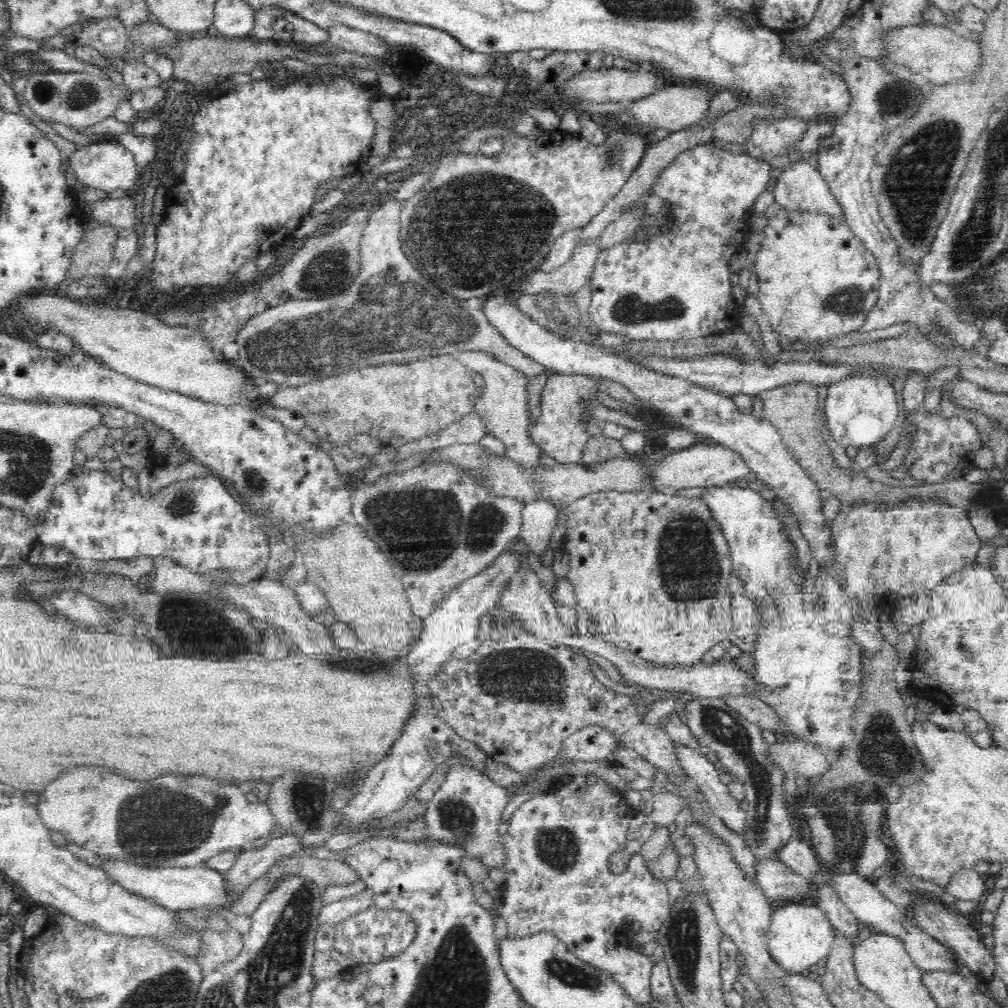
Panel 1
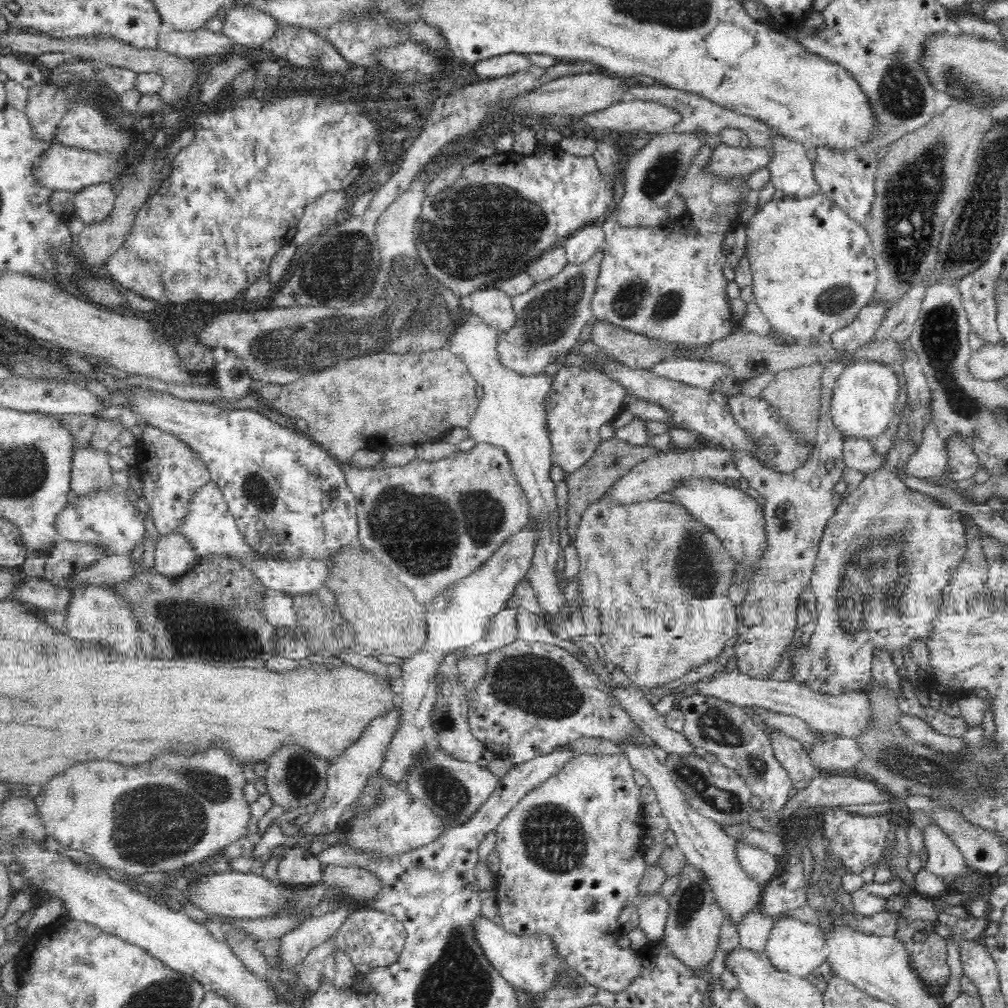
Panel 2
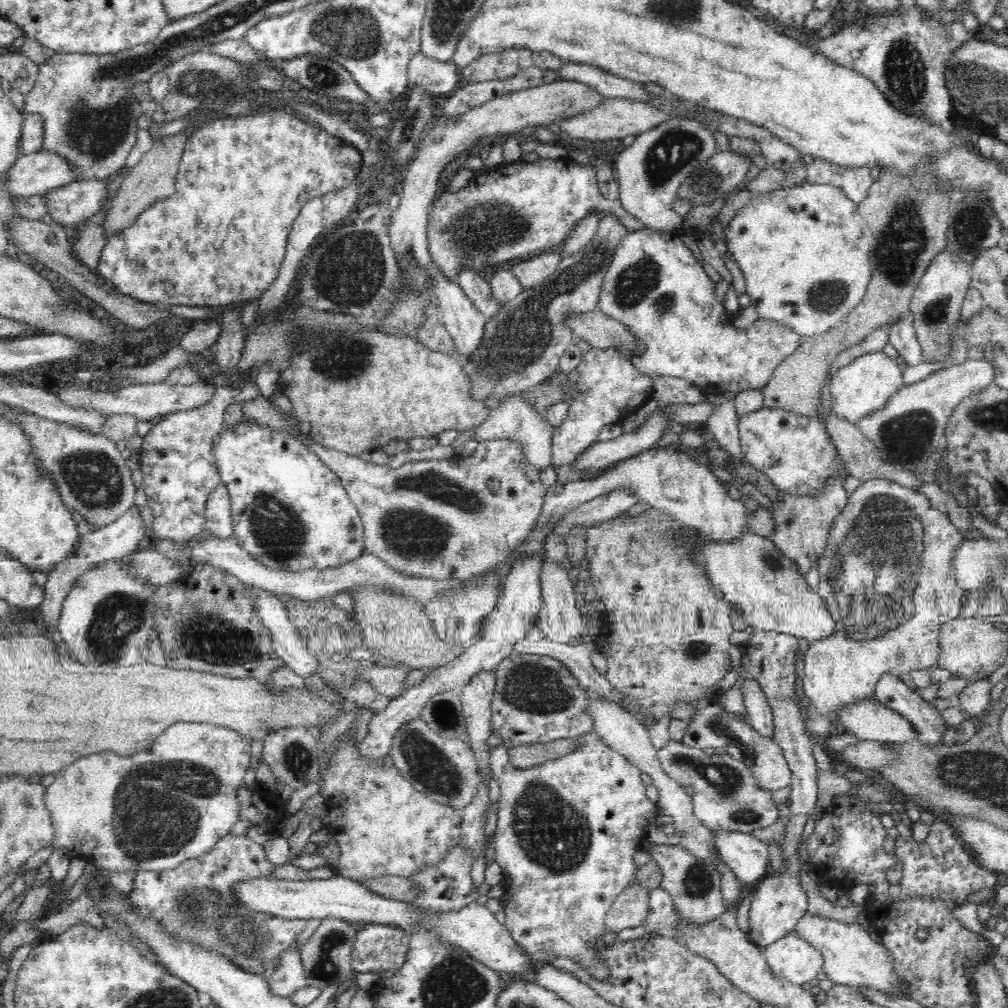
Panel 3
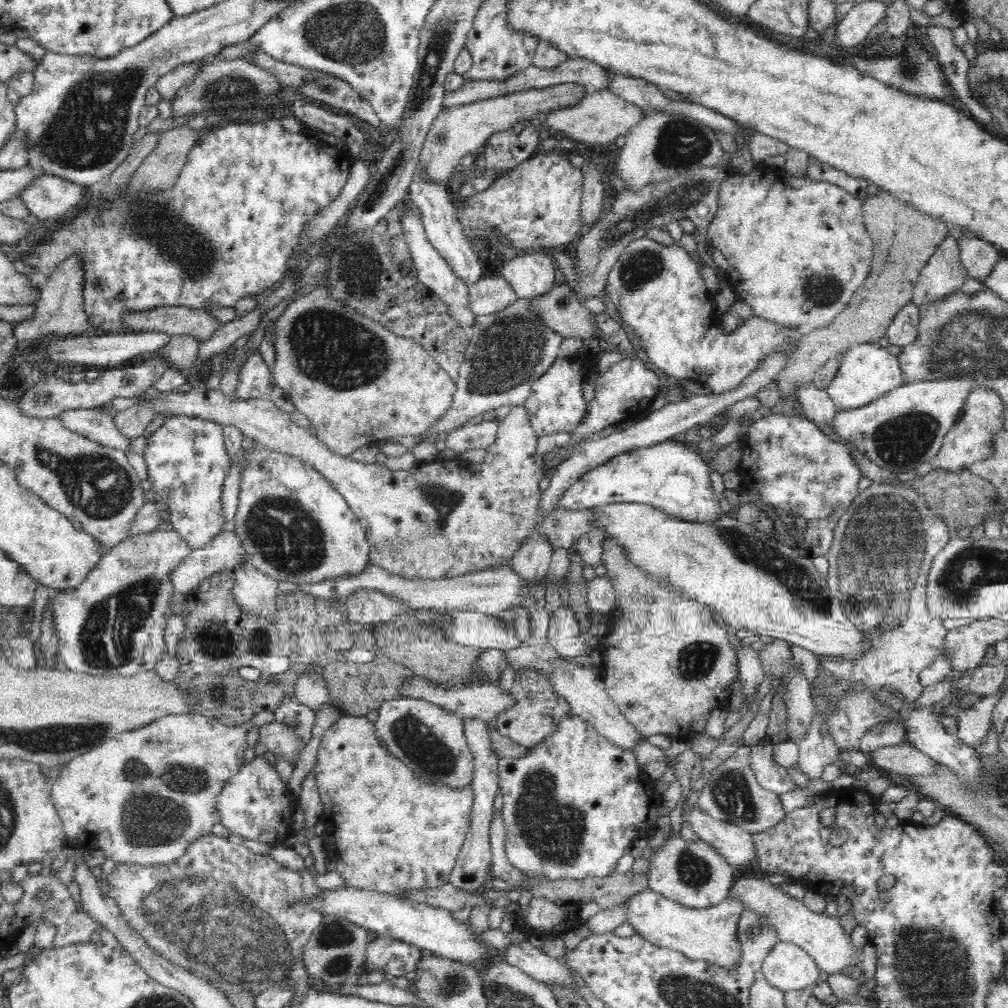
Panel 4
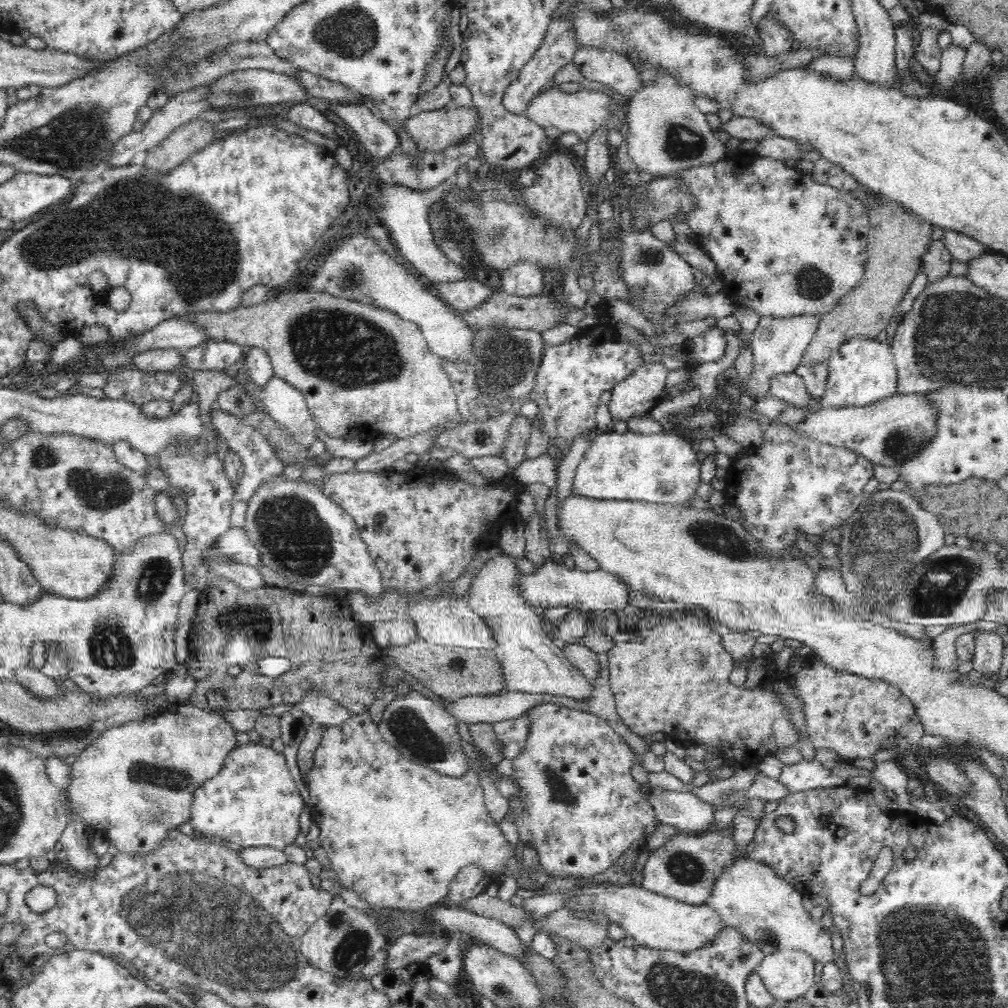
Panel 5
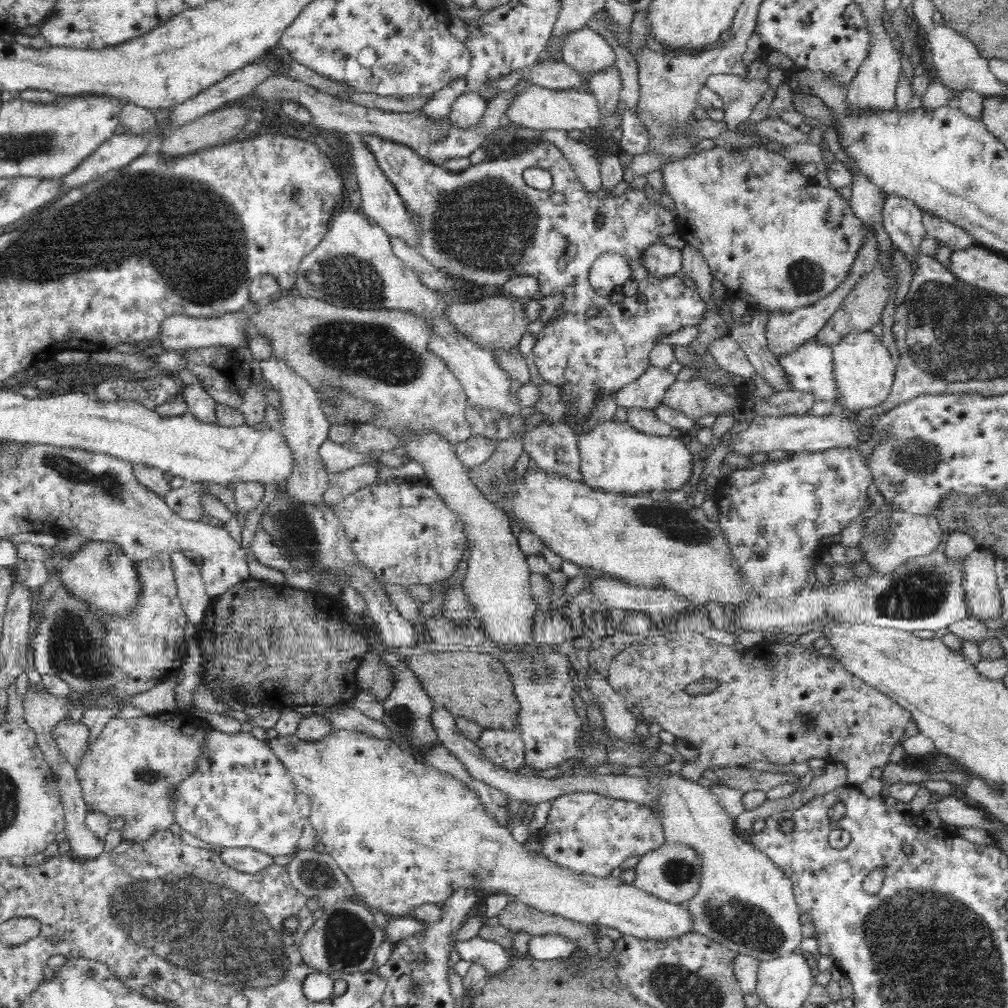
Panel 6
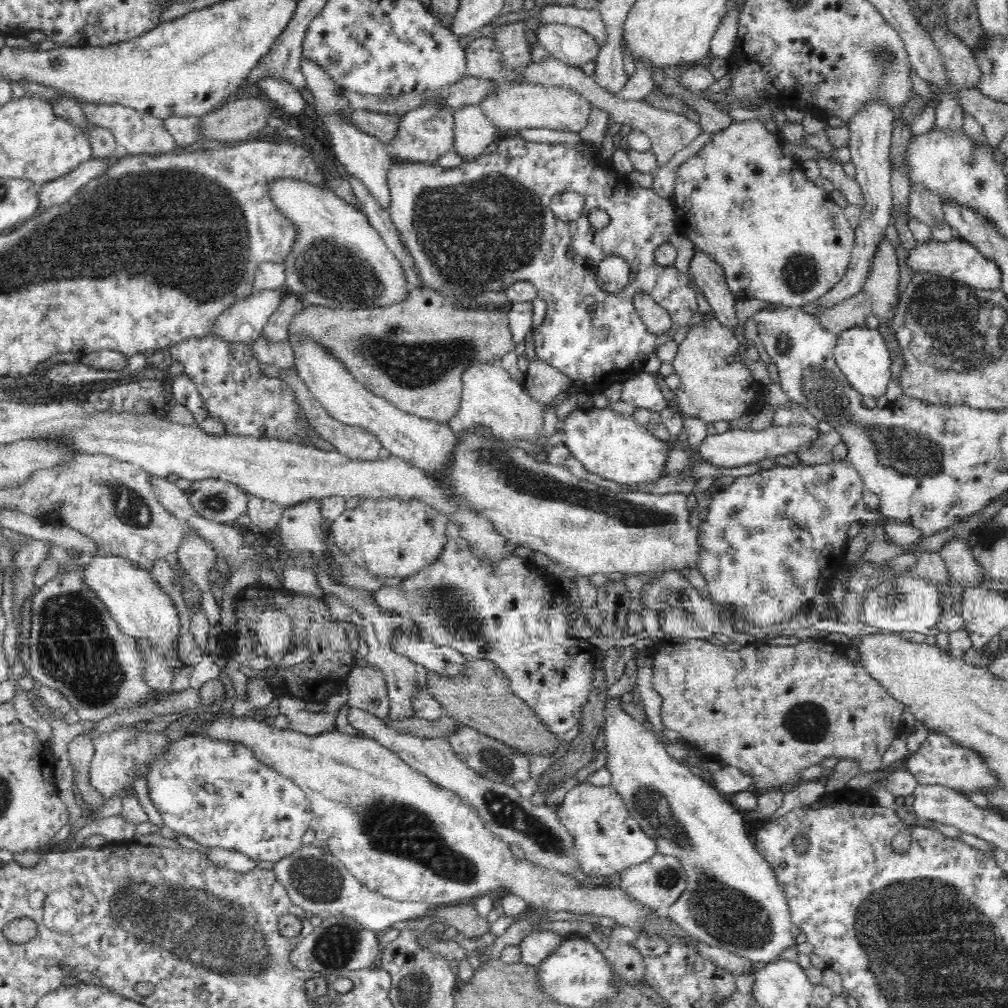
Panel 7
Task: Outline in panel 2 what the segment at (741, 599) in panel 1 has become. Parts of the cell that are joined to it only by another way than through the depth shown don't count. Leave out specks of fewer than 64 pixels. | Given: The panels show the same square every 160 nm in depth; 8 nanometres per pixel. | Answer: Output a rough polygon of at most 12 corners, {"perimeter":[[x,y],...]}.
{"perimeter":[[821,376],[817,440],[780,473],[735,452],[765,498],[769,550],[738,606],[737,668],[768,680],[841,503],[844,438]]}

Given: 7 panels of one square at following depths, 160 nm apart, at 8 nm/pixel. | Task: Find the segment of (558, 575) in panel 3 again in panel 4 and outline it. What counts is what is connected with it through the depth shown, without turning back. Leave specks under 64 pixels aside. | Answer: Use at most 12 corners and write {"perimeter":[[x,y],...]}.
{"perimeter":[[576,612],[549,613],[547,643],[563,657],[588,655]]}

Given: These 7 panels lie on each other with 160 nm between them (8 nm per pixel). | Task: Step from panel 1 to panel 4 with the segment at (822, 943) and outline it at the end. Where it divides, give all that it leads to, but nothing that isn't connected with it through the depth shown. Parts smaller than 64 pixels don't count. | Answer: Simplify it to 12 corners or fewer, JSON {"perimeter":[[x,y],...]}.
{"perimeter":[[792,942],[775,944],[761,966],[776,988],[802,990],[820,969]]}

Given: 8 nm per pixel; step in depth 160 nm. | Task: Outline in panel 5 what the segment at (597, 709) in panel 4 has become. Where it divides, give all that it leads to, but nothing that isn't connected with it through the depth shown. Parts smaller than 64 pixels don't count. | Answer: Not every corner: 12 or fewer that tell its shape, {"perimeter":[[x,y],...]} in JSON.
{"perimeter":[[515,559],[466,597],[488,620],[506,688],[588,704],[593,685],[515,590]]}

